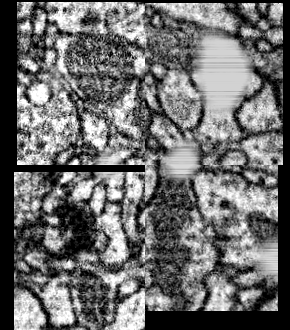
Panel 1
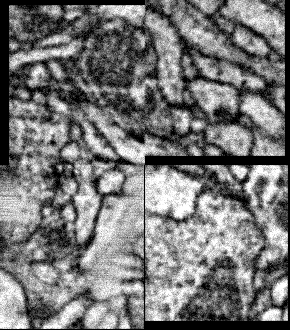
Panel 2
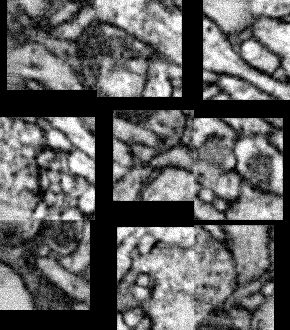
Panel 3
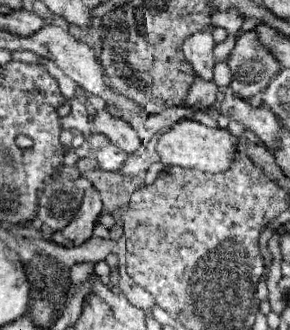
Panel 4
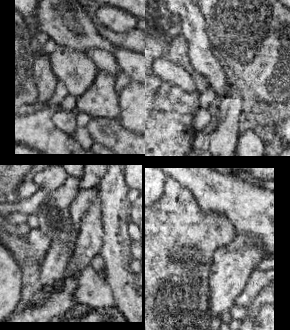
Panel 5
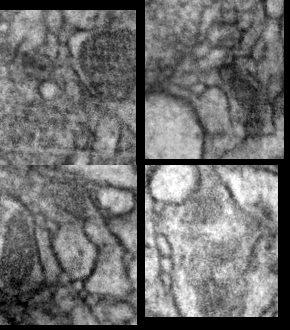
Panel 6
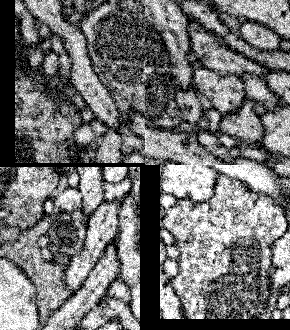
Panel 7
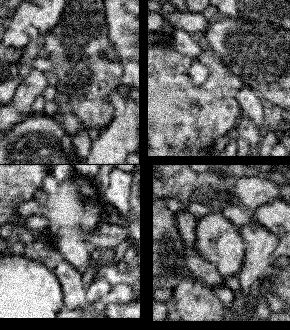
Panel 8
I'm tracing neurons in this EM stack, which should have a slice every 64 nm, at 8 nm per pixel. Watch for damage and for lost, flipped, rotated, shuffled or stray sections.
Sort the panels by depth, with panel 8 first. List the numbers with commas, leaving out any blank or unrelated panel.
8, 1, 6, 5, 7, 2, 3, 4

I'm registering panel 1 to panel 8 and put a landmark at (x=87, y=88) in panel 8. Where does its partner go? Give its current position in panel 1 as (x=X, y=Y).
(x=175, y=271)

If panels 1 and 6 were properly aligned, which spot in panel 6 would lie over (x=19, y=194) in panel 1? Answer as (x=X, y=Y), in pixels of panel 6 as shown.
(x=180, y=2)

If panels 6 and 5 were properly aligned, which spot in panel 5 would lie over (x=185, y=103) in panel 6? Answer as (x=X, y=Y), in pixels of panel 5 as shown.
(x=5, y=242)

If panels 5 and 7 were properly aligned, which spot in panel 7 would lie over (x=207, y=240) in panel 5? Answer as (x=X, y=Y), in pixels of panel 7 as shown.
(x=257, y=232)

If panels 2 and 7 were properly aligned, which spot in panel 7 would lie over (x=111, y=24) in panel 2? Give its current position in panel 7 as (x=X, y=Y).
(x=121, y=5)

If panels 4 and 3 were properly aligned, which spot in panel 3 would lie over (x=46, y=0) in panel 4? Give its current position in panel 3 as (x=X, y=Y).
(x=29, y=21)

